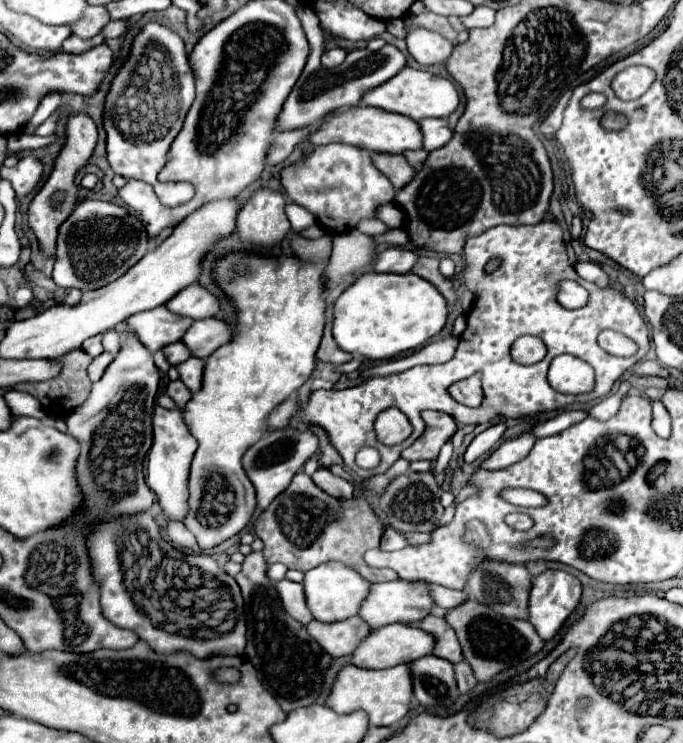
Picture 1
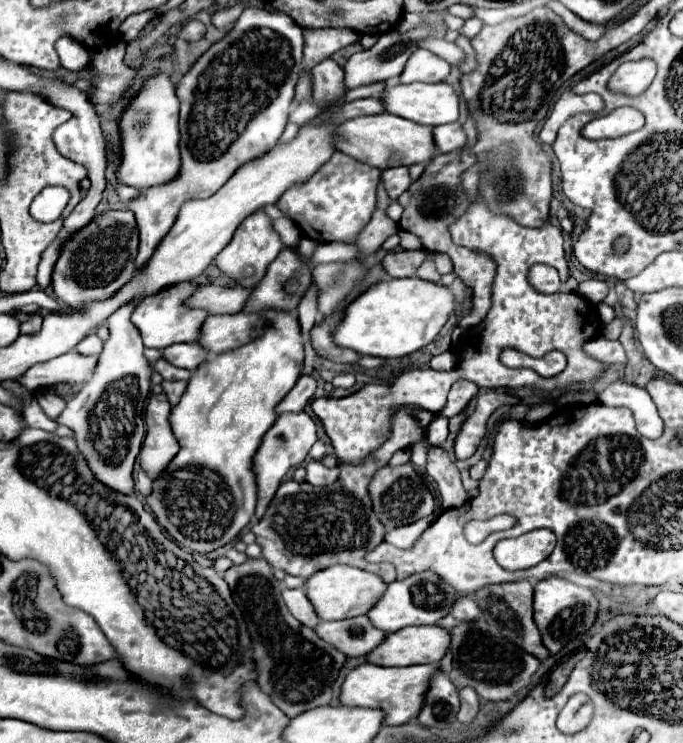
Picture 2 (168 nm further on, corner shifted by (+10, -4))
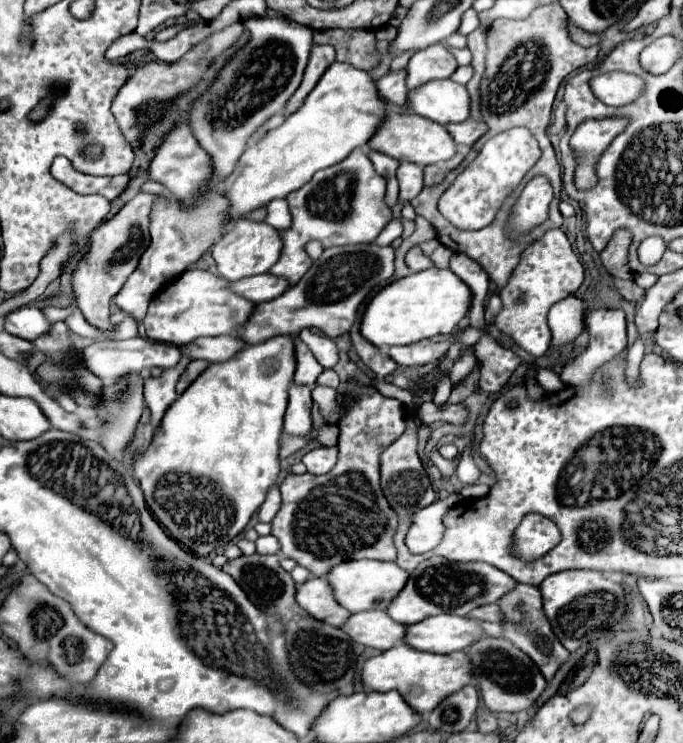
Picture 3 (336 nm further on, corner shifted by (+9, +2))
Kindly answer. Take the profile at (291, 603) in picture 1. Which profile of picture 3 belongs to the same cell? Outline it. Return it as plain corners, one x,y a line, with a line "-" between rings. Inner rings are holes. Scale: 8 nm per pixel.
311,577
309,581
301,583
297,587
297,603
317,621
333,627
341,627
341,623
345,623
345,619
351,615
333,599
333,589
325,577

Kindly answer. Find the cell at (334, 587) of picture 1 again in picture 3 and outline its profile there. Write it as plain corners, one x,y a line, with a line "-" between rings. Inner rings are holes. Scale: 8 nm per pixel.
361,559
361,561
345,561
339,563
337,567
333,567
327,573
327,579
333,587
335,599
349,609
351,613
357,611
373,611
373,609
387,609
389,603
397,597
397,593
405,587
409,573
405,569
401,569
395,561
369,561
369,559

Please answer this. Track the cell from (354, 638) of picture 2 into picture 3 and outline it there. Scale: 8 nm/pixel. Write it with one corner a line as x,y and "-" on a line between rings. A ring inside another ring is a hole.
361,611
351,615
351,619
341,627
357,643
387,651
397,643
405,641
407,625
389,619
385,611

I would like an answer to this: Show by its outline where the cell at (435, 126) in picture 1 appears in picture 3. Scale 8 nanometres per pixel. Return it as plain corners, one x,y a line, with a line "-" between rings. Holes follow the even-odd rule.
467,119
463,123
451,123
447,125
447,131
453,135
455,143
459,145
467,145
467,147
473,147
473,143
487,133
487,125
481,121
473,121
473,119

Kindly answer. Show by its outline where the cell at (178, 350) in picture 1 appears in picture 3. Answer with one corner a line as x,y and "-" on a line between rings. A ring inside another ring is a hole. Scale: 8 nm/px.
219,335
219,337
205,337
195,339
187,347
183,347
183,355
189,355
191,359
207,359
211,363
215,361
227,361
237,351
247,347
247,343
237,335

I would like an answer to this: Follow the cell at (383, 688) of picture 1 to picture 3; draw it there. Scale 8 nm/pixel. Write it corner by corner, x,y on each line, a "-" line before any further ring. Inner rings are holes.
401,643
377,657
371,657
363,665
361,681
365,687
381,693
397,689
417,713
427,715
429,711
433,711
433,707
437,707
437,703
441,703
441,699
461,691
461,687
471,685
471,663
465,651
435,655
435,653
417,651
407,643

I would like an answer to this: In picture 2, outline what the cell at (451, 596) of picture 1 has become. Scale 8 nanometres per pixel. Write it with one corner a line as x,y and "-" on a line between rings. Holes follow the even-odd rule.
460,595
460,601
456,601
456,605
452,605
452,617
456,617
458,621
470,621
476,619
480,613
476,601
470,595

